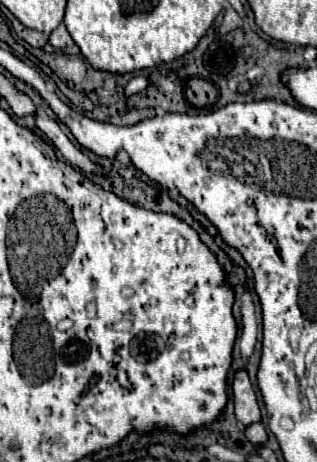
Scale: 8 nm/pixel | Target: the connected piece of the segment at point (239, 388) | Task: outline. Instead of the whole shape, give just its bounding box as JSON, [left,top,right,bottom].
[233,370,261,426]

